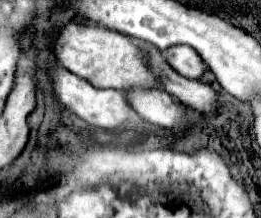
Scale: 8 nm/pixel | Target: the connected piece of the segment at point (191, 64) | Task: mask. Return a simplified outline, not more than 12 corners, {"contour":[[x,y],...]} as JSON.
{"contour":[[189,45],[165,49],[177,73],[199,79],[207,71]]}

